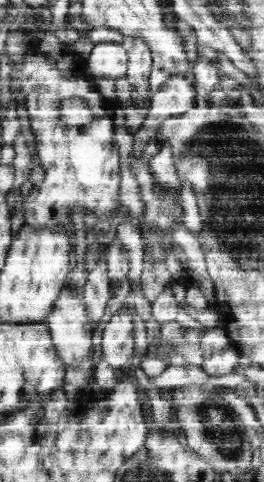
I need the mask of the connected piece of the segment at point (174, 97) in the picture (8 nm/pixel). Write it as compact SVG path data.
M181 74L169 76L161 84L161 90L155 94L153 104L149 108L149 116L141 126L141 130L135 134L135 140L145 140L147 136L159 132L159 126L165 118L187 112L187 108L193 106L193 100L195 100L195 92L189 80L185 80Z

